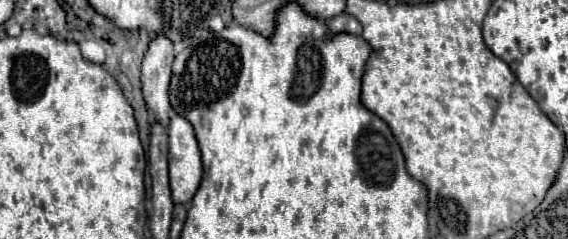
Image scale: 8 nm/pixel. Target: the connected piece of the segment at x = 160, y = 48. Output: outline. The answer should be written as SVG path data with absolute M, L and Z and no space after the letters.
M159 32L151 42L149 50L143 58L141 82L145 92L145 102L153 118L169 124L169 82L171 82L171 66L175 60L173 42Z

